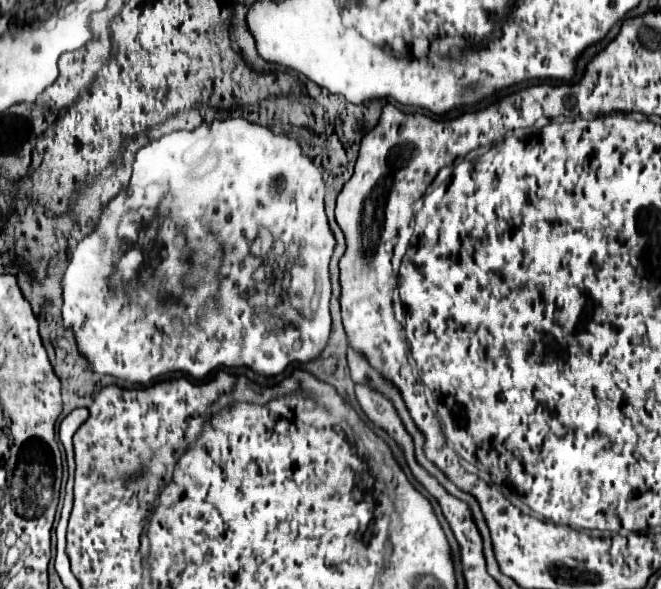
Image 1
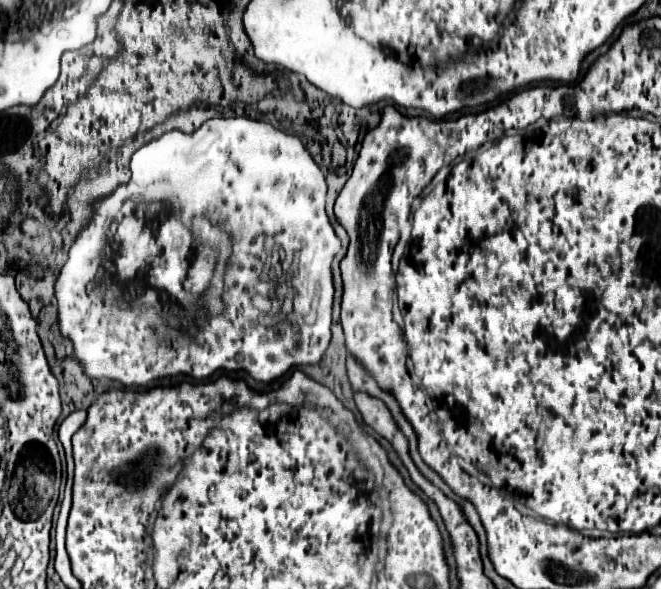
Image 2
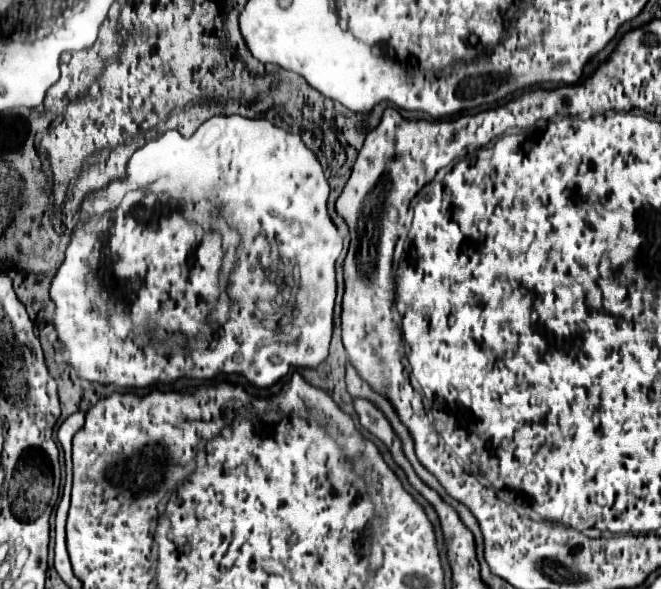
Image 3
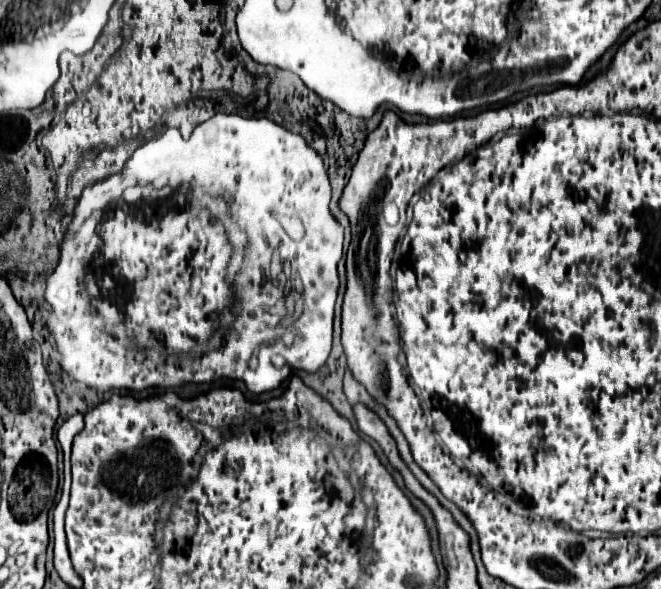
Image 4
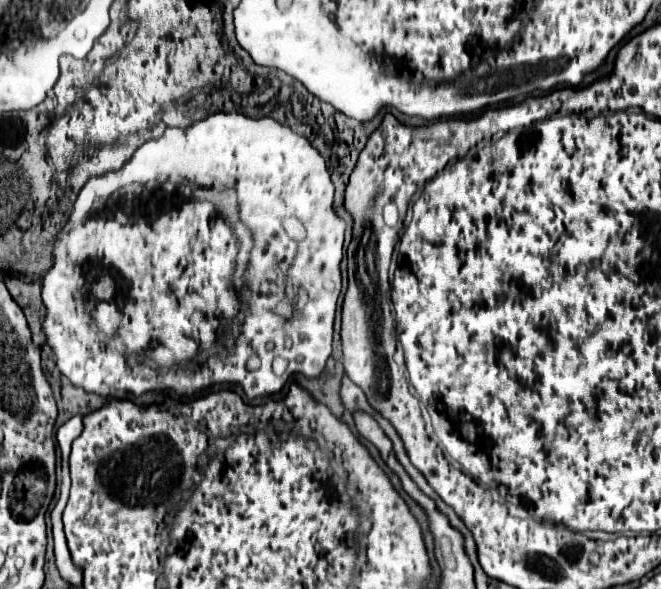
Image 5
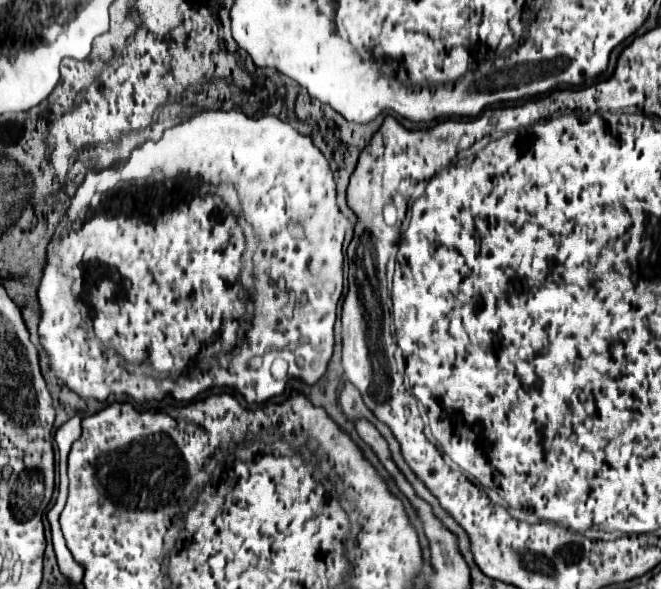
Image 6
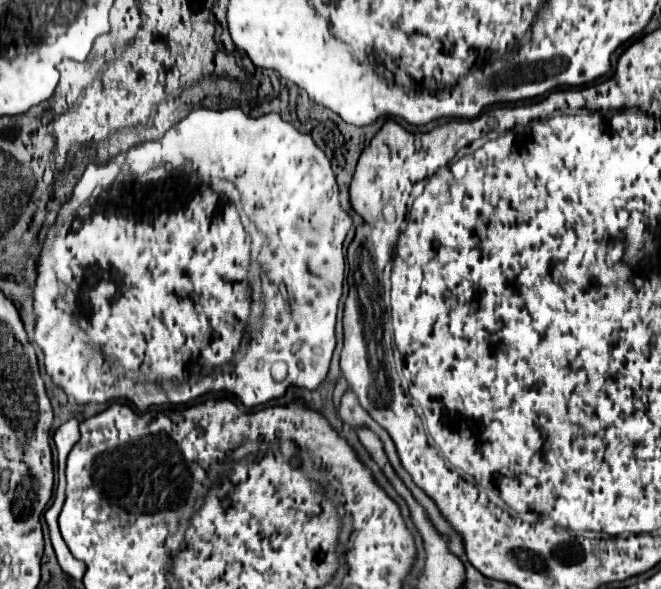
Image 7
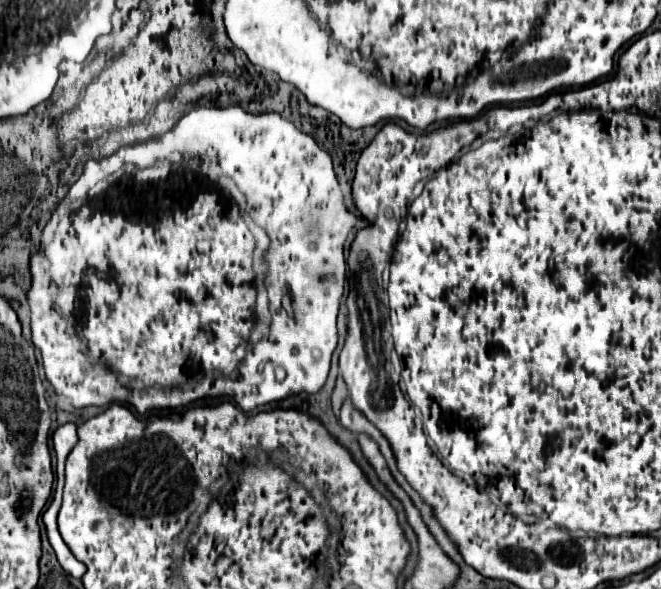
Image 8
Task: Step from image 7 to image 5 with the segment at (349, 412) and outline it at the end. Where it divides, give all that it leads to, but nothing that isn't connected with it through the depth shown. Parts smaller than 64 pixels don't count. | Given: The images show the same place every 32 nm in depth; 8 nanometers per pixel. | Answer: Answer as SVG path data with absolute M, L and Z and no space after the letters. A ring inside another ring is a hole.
M344 376L344 380L342 380L342 400L344 400L344 404L348 406L350 412L364 410L364 412L370 414L366 394L362 394L362 388L358 388L348 376Z

